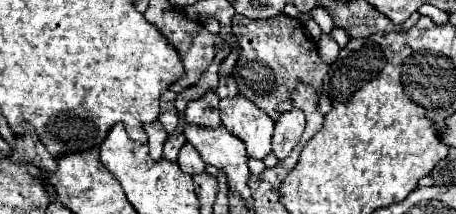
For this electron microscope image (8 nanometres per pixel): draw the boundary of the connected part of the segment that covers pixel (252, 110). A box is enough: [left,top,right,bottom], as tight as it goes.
[220,97,274,159]

